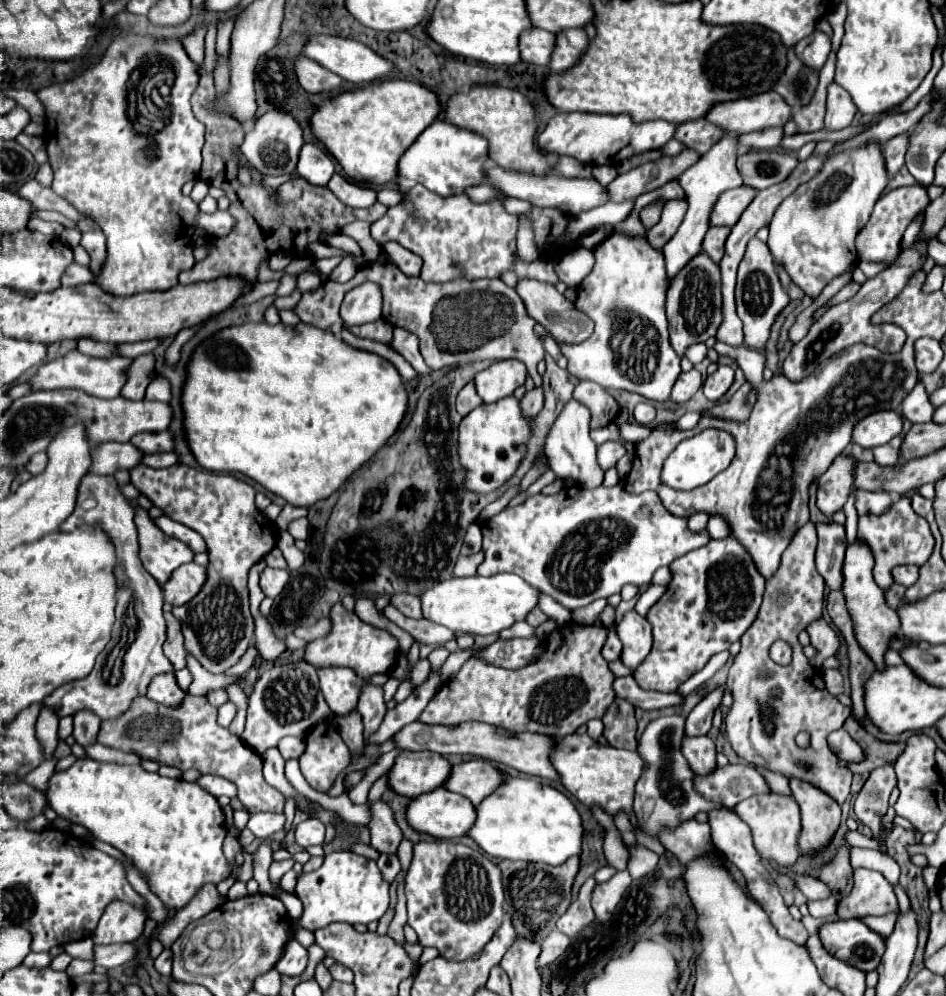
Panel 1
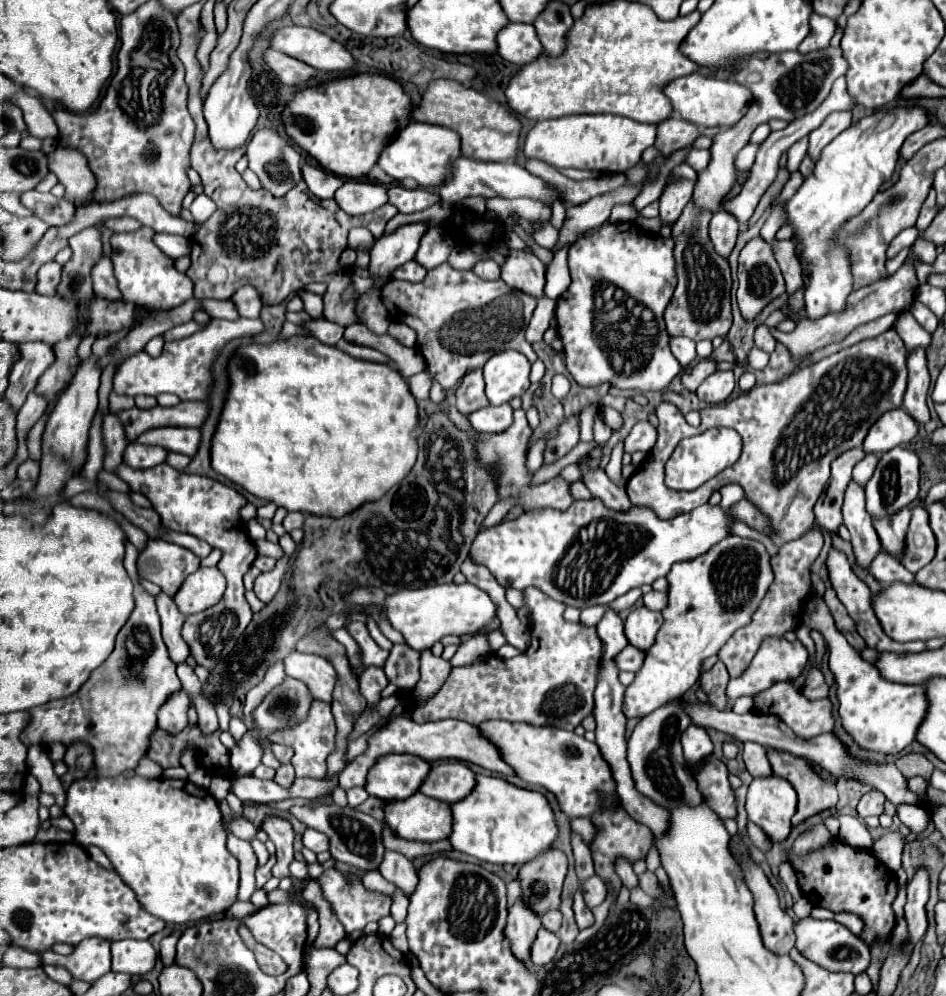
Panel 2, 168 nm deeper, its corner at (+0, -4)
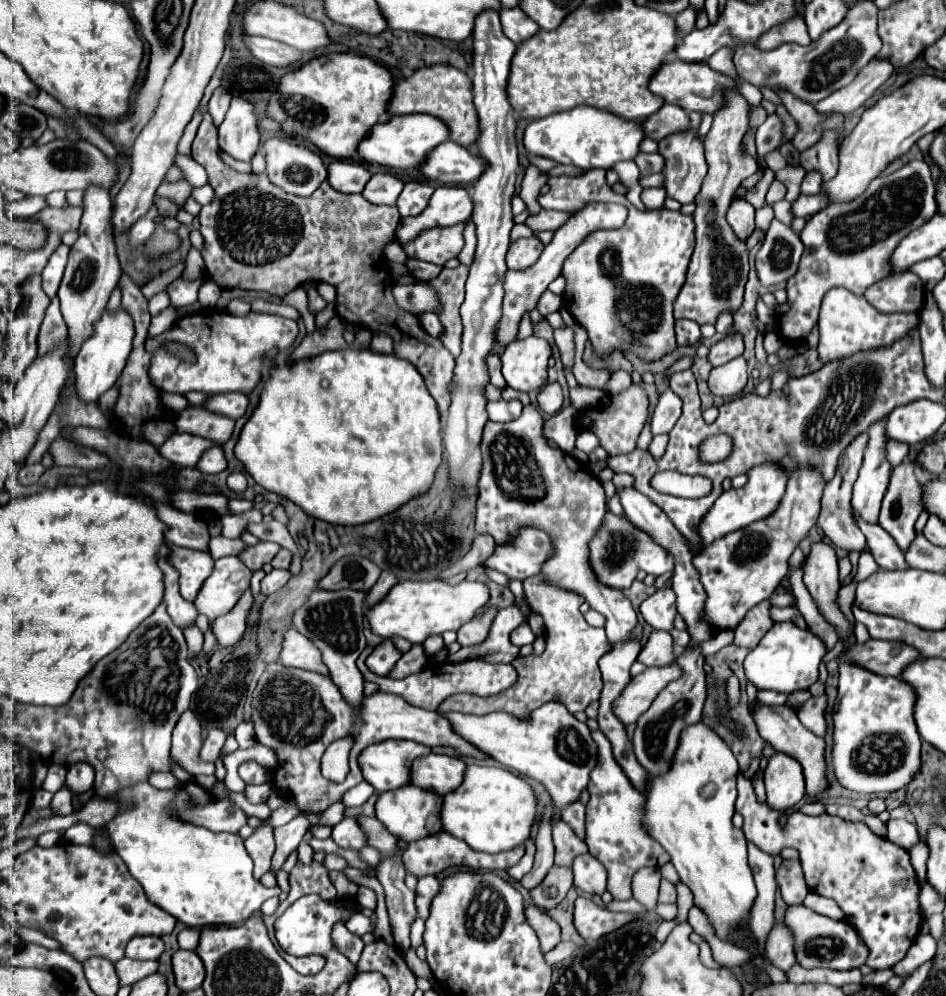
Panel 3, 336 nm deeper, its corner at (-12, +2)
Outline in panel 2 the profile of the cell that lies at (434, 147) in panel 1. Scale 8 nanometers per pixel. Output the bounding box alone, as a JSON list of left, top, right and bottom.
[378,121,460,187]

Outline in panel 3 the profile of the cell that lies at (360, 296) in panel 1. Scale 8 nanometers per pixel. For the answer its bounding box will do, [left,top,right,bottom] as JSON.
[394,187,472,245]

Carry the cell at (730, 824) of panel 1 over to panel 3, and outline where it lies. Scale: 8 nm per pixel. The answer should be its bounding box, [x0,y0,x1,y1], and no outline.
[766,921,796,971]

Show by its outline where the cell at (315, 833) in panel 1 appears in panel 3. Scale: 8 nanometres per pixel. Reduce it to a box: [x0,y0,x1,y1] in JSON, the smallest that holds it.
[332,817,364,849]

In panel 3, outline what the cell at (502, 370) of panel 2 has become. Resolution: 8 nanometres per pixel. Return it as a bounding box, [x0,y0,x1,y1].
[500,337,552,391]

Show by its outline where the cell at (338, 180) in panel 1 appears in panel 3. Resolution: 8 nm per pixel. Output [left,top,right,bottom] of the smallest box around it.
[362,173,404,205]

